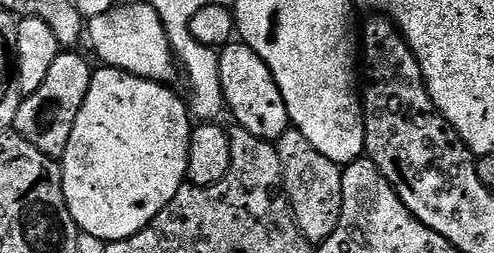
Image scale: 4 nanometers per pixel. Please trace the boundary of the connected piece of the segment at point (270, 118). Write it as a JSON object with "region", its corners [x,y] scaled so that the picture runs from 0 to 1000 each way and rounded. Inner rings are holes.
{"region":[[[468,158],[447,186],[441,249],[445,253],[445,332],[457,383],[457,435],[474,447],[472,478],[490,498],[510,538],[526,538],[536,561],[555,561],[589,494],[575,379],[534,237],[500,166]]]}

